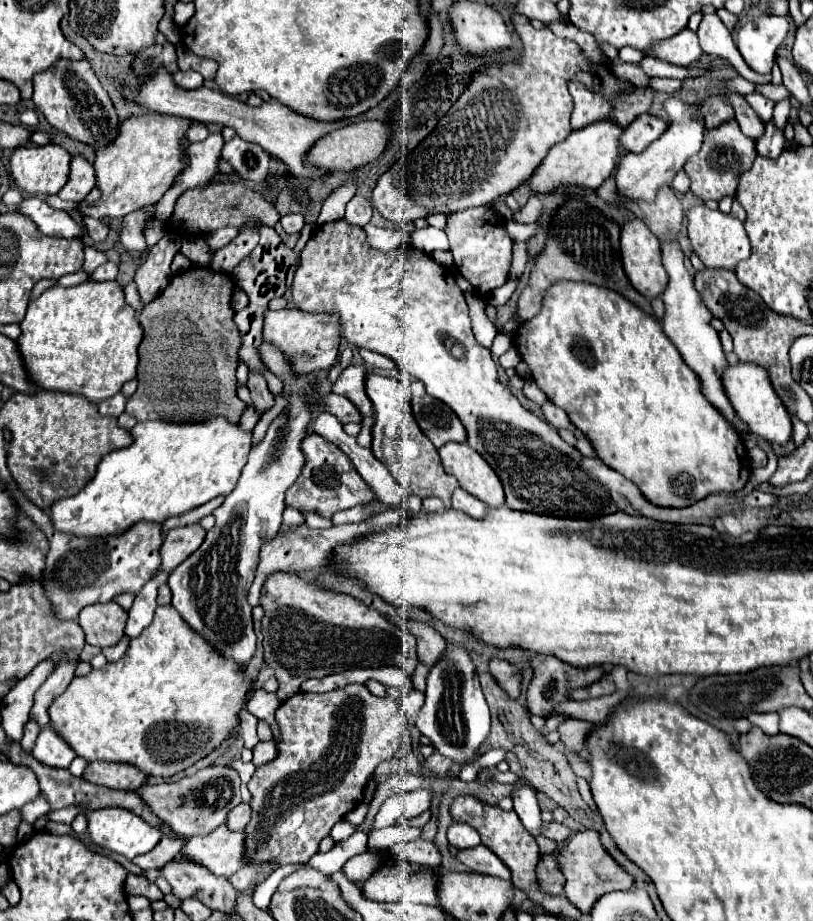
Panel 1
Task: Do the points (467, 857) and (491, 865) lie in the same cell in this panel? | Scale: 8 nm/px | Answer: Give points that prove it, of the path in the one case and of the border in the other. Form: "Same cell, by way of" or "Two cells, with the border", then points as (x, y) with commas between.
Same cell, by way of (494, 864)

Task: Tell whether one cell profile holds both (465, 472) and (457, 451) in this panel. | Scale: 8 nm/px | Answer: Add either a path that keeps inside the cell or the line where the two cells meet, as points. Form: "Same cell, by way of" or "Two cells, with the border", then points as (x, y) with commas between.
Same cell, by way of (465, 462)

